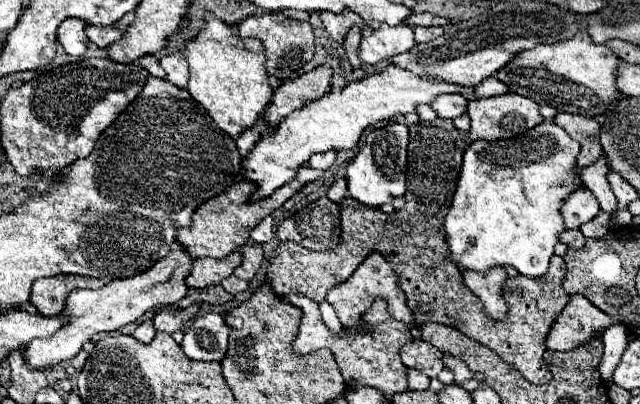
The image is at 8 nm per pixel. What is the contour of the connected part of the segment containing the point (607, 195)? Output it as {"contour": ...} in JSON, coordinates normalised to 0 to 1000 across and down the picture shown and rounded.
{"contour":[[[939,389],[939,394],[933,394],[933,403],[923,403],[920,413],[908,418],[908,443],[933,488],[939,517],[955,532],[964,512],[964,493],[961,493],[955,458],[948,448],[948,428],[952,428],[948,399],[945,399],[945,389]]]}

